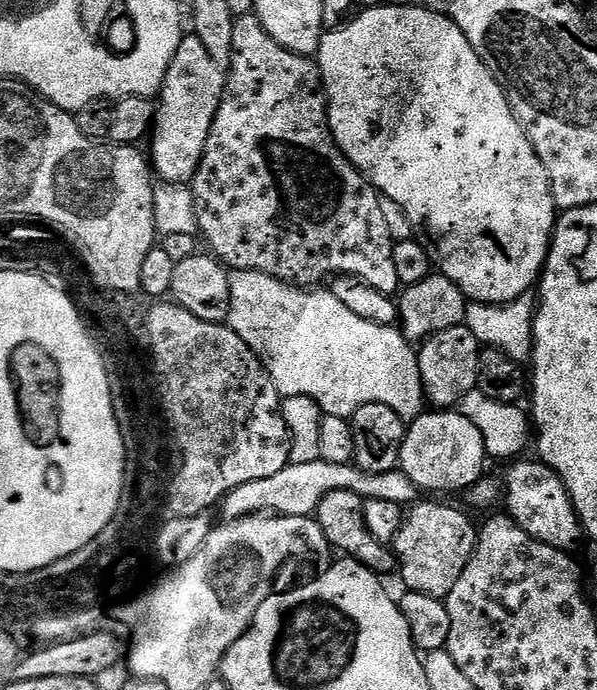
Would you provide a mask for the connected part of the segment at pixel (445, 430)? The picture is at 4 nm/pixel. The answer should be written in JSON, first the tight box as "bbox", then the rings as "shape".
{"bbox":[399,410,489,493],"shape":[[[426,410],[407,425],[400,447],[399,471],[414,482],[421,493],[457,492],[474,487],[485,475],[484,460],[489,459],[482,442],[482,430],[459,410]]]}

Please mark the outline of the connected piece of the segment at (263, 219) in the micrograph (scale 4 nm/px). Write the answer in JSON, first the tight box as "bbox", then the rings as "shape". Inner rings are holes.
{"bbox":[190,14,402,296],"shape":[[[254,14],[237,19],[234,26],[234,46],[230,71],[226,76],[227,84],[224,97],[218,106],[218,114],[212,123],[210,138],[206,138],[206,150],[202,162],[198,166],[196,176],[190,182],[194,206],[196,207],[196,226],[199,235],[209,244],[211,255],[221,264],[238,272],[261,272],[270,274],[279,280],[286,280],[297,288],[311,289],[320,286],[324,279],[337,276],[356,276],[362,282],[374,286],[374,290],[382,290],[382,294],[392,296],[401,291],[402,285],[394,266],[394,243],[390,230],[386,226],[386,218],[382,215],[381,195],[362,173],[346,159],[344,152],[336,145],[336,139],[328,128],[328,105],[320,78],[320,69],[307,56],[298,56],[294,52],[280,47],[264,33],[262,22]]]}

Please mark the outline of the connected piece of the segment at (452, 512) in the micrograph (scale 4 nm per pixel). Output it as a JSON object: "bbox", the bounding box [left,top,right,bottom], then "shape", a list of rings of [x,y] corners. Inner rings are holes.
{"bbox":[394,502,477,600],"shape":[[[417,502],[407,509],[404,524],[398,530],[394,541],[394,555],[398,565],[398,576],[404,579],[404,588],[409,592],[430,594],[434,598],[444,600],[454,590],[458,578],[462,578],[462,570],[470,562],[476,549],[477,525],[472,525],[472,520],[467,516],[467,511],[459,512],[448,504],[424,504]]]}

